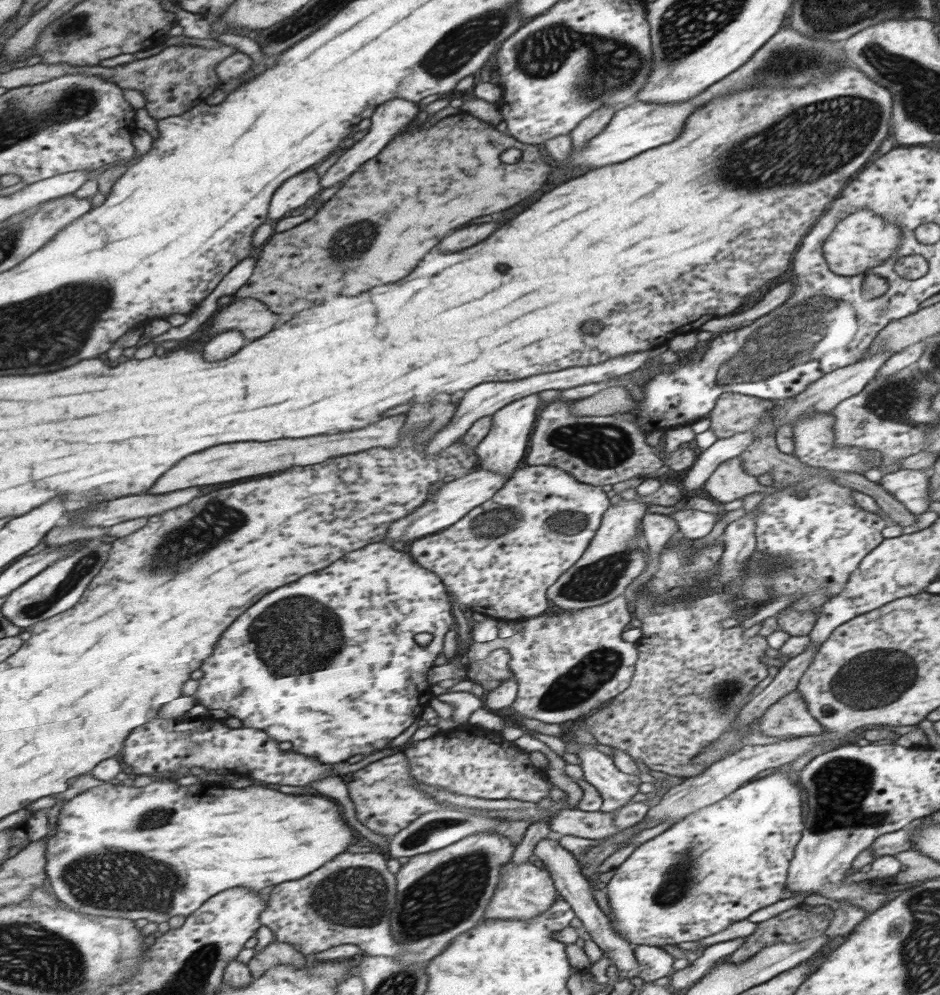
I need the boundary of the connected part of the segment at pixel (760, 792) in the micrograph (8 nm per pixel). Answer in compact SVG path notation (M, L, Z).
M784 769L743 784L718 803L693 812L639 845L626 861L616 867L616 874L606 886L613 913L611 918L608 916L612 930L633 947L698 942L764 907L797 897L801 892L789 888L790 867L805 824L802 820L801 786L796 780L790 780L791 774L799 778L798 772Z

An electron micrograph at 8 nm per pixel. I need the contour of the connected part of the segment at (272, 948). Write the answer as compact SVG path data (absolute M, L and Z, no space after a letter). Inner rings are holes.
M274 941L249 962L255 978L264 976L271 968L283 964L296 964L302 968L308 964L308 958L303 952L298 951L294 944Z

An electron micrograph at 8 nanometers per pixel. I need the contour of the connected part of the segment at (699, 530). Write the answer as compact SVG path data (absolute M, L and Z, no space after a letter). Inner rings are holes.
M680 510L669 514L678 525L679 533L694 542L707 536L719 519L718 515L700 510Z

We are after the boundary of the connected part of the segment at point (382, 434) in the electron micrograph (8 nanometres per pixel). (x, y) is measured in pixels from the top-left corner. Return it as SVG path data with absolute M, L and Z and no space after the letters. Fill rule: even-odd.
M392 416L384 418L380 422L376 422L372 428L362 428L356 432L342 432L342 434L334 434L334 436L312 436L312 438L296 438L296 440L274 440L274 442L240 442L240 444L224 444L220 448L212 448L208 452L200 452L188 460L184 460L184 464L176 464L176 468L172 472L168 472L164 476L164 480L160 480L160 484L156 484L156 488L152 488L152 494L168 494L187 488L198 486L210 486L210 484L222 484L222 482L234 482L234 480L242 480L242 478L254 478L254 476L262 476L262 474L272 474L272 472L280 472L280 470L288 470L294 466L310 466L310 464L320 464L326 462L330 458L336 456L348 456L348 454L358 454L362 450L370 450L370 448L392 448L398 444L400 440L400 430L405 431L406 426L404 416Z

